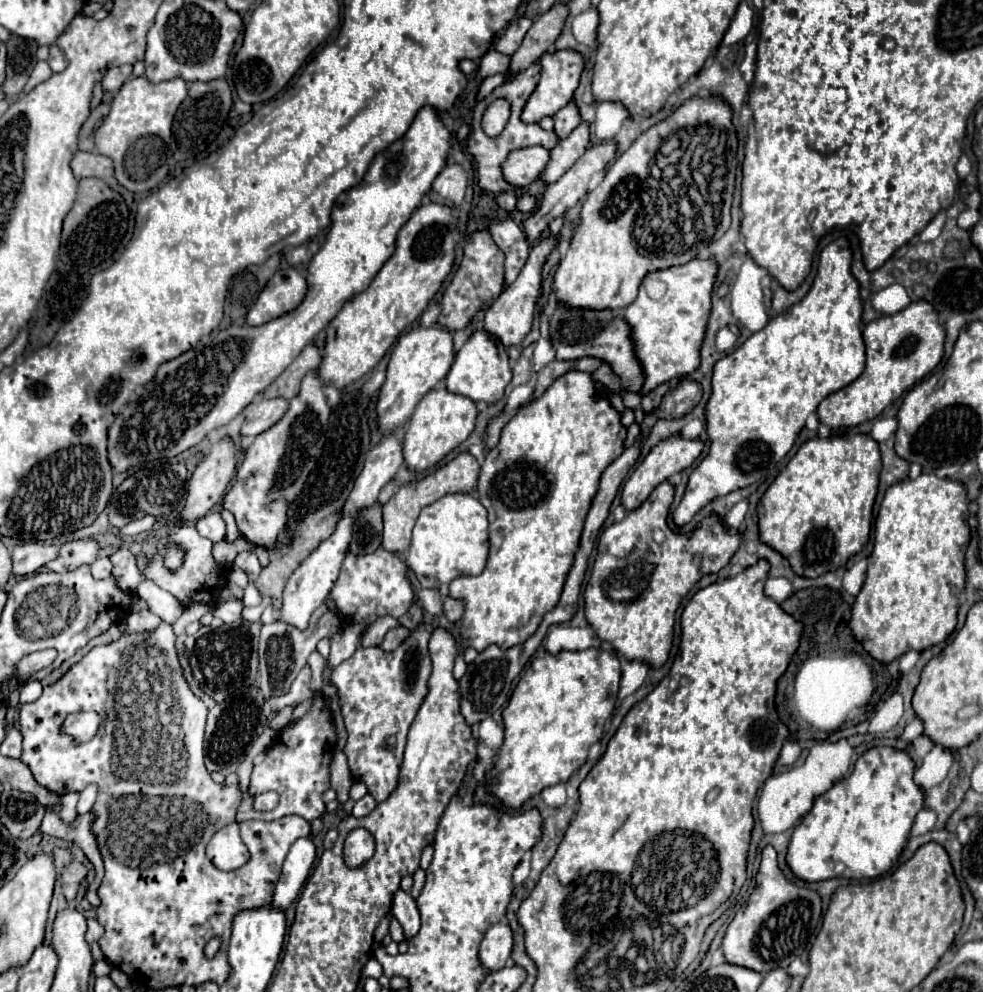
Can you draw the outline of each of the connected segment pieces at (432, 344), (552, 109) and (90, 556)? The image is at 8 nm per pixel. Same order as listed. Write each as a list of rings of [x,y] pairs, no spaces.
[[[435,324],[429,328],[417,326],[409,332],[405,332],[399,338],[399,342],[391,354],[389,368],[387,368],[387,380],[379,394],[379,402],[377,402],[379,428],[387,430],[387,432],[403,428],[409,422],[417,402],[439,380],[443,380],[447,376],[453,362],[455,362],[455,348],[453,348],[453,332],[451,330],[443,328],[441,324]]]
[[[555,50],[551,54],[549,52],[543,54],[539,58],[539,66],[541,66],[541,80],[523,108],[523,114],[521,114],[523,122],[539,122],[543,116],[553,116],[573,98],[573,92],[577,90],[581,72],[585,68],[585,58],[577,50]]]
[[[93,538],[87,540],[69,540],[59,546],[59,556],[53,562],[47,562],[45,568],[53,572],[69,572],[81,564],[93,564],[99,554],[99,544]]]

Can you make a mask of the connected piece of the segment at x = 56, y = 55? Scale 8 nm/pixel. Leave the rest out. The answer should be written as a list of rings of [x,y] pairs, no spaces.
[[[53,46],[49,50],[49,60],[47,62],[49,62],[49,66],[51,66],[53,72],[61,72],[67,66],[67,62],[65,62],[65,58],[63,58],[63,54],[61,54],[61,50],[57,46]]]

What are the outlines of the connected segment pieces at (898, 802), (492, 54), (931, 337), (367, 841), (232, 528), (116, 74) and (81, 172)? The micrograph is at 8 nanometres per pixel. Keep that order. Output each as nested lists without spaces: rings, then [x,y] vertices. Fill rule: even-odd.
[[[877,746],[861,754],[855,762],[855,770],[851,776],[841,778],[833,784],[831,790],[821,794],[813,808],[803,816],[801,824],[795,826],[789,850],[787,850],[787,864],[791,866],[793,874],[807,882],[819,882],[827,878],[877,878],[893,868],[899,854],[905,850],[909,842],[909,832],[913,826],[913,818],[925,806],[925,792],[913,782],[915,762],[903,750]]]
[[[491,48],[491,50],[481,58],[479,74],[481,74],[483,78],[487,78],[487,76],[493,76],[493,74],[499,74],[499,72],[507,72],[509,66],[511,66],[511,56],[501,54],[501,52],[497,52],[495,48]]]
[[[917,300],[897,314],[869,322],[863,330],[863,338],[867,346],[863,374],[849,386],[829,394],[817,408],[819,420],[831,428],[849,428],[877,418],[905,390],[931,374],[943,358],[945,328],[939,322],[937,310],[927,300]]]
[[[353,828],[353,830],[347,834],[345,846],[343,846],[345,864],[347,864],[349,868],[363,866],[369,858],[373,858],[373,854],[375,854],[373,834],[369,834],[369,830],[365,830],[365,828]]]
[[[223,510],[221,512],[223,514],[223,518],[225,518],[225,522],[227,522],[227,540],[237,540],[237,538],[243,538],[243,534],[237,530],[237,526],[235,526],[235,520],[233,520],[233,516],[229,516],[229,512],[227,510]]]
[[[123,64],[123,66],[117,66],[117,68],[109,68],[107,74],[101,80],[103,90],[115,94],[123,86],[123,82],[131,78],[131,70],[133,70],[131,64]]]
[[[77,152],[71,162],[71,168],[77,178],[95,176],[103,178],[105,182],[113,178],[113,160],[97,152]]]

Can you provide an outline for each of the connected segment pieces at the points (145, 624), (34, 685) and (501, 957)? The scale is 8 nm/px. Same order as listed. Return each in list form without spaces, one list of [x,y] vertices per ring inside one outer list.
[[[141,610],[141,612],[129,614],[125,624],[127,624],[125,634],[145,634],[145,632],[157,630],[157,626],[161,624],[161,618],[151,614],[149,610]]]
[[[29,682],[21,688],[21,704],[29,704],[29,702],[35,702],[39,696],[41,696],[41,682]]]
[[[507,922],[493,924],[485,932],[485,938],[483,938],[481,948],[479,948],[481,964],[487,966],[489,970],[503,968],[507,964],[507,960],[511,958],[513,940],[515,940],[515,934]]]

